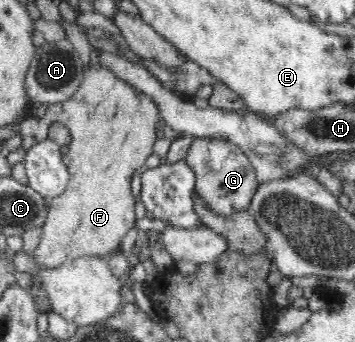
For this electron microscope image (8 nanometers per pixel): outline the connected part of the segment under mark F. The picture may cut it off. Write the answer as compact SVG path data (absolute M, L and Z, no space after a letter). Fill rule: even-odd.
M89 63L83 67L79 87L67 101L49 105L42 118L30 115L20 122L21 149L28 150L33 144L39 143L47 135L48 126L54 122L65 124L70 131L71 162L68 165L69 181L63 193L50 200L40 241L33 251L33 265L41 271L59 269L65 263L81 257L96 258L114 253L121 246L121 239L136 222L136 175L147 157L153 153L153 145L157 139L155 132L163 123L163 117L157 102L151 96L137 90L135 86L129 86L129 82L115 78L115 74L107 66Z

